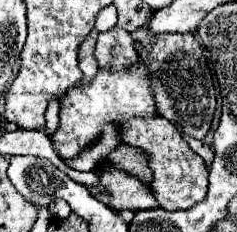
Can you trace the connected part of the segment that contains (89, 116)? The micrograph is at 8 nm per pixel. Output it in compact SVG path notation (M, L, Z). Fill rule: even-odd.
M139 57L135 63L131 63L131 67L123 71L99 69L91 83L79 83L71 87L67 95L63 95L59 129L49 135L53 151L59 159L71 161L99 139L103 125L111 123L117 127L117 131L121 131L123 125L127 125L135 117L159 117L155 95L151 91L151 81L147 79L147 61L143 57Z

